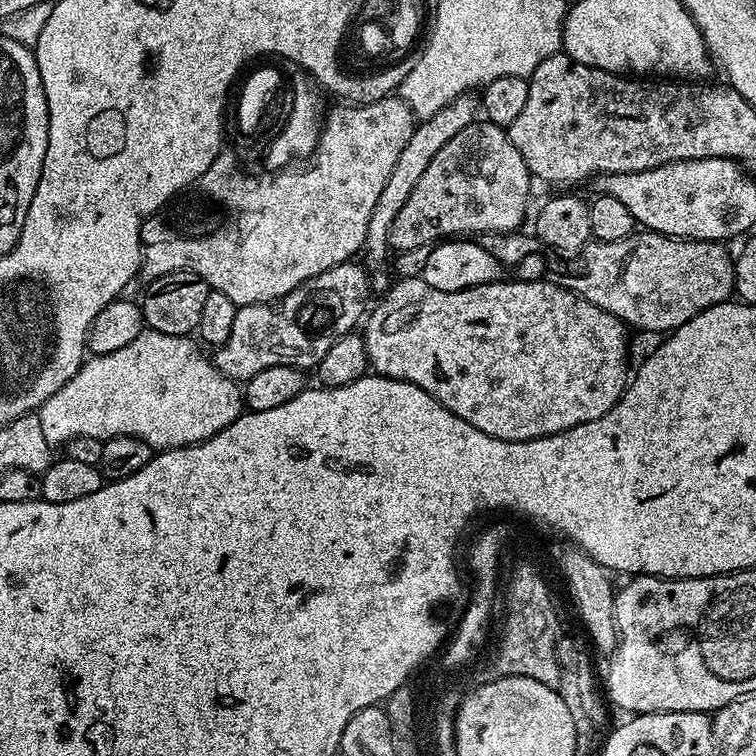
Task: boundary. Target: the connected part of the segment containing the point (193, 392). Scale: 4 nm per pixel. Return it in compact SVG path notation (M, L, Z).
M145 330L134 338L134 342L122 346L122 350L85 359L78 374L38 410L46 442L64 446L75 437L106 441L112 436L138 436L152 449L163 450L201 444L233 424L242 414L241 385L222 375L215 363L209 359L207 362L196 349L197 341L192 339L191 335L171 336Z

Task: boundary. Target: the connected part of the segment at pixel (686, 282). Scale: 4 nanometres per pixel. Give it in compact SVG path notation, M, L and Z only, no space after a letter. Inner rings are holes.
M647 230L633 231L631 236L622 238L618 242L602 242L601 240L592 240L584 245L579 256L571 261L572 277L566 281L567 287L575 292L584 300L589 300L594 306L598 306L604 312L608 312L611 316L617 316L619 320L623 320L625 325L641 328L644 332L660 332L659 334L667 334L673 332L678 326L682 326L686 322L690 322L690 318L694 318L702 310L706 310L715 304L725 303L733 295L736 286L736 266L734 263L733 253L728 253L723 243L714 240L677 240L675 236L664 236L660 232L650 232Z

